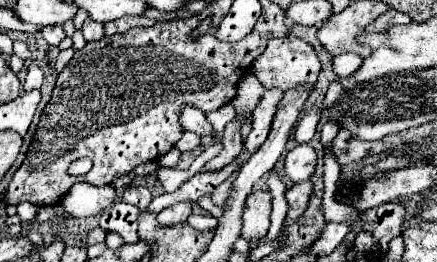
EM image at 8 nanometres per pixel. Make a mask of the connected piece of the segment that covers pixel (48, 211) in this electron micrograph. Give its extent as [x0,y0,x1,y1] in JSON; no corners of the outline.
[36,205,70,223]

